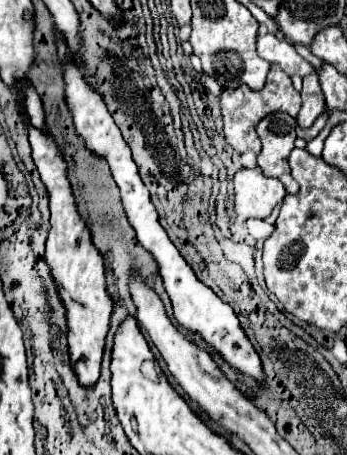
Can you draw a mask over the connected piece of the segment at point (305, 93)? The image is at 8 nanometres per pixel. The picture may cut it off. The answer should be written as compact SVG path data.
M311 73L307 77L303 77L303 89L301 89L301 111L297 117L299 127L309 129L315 119L325 111L325 99L323 99L323 91L319 87L319 77L317 73Z

